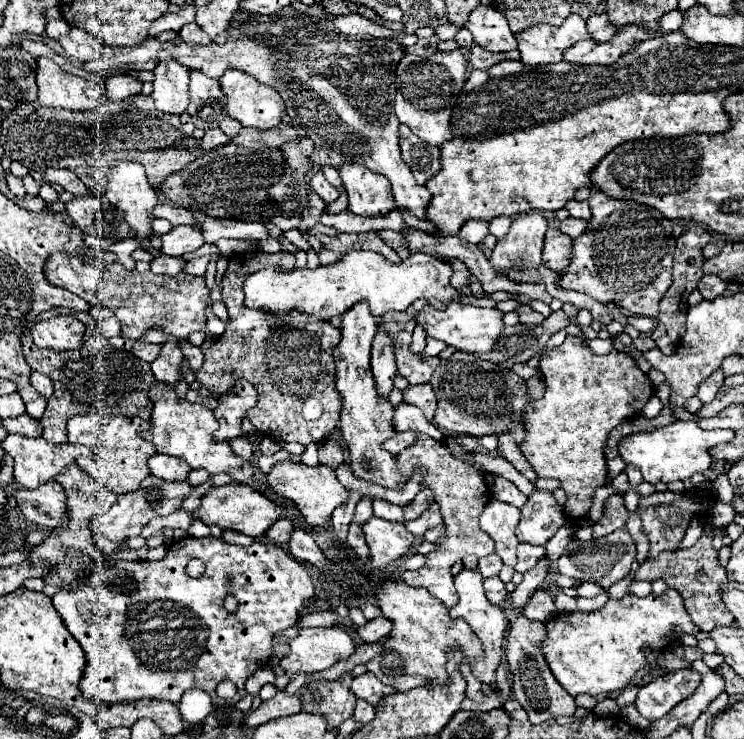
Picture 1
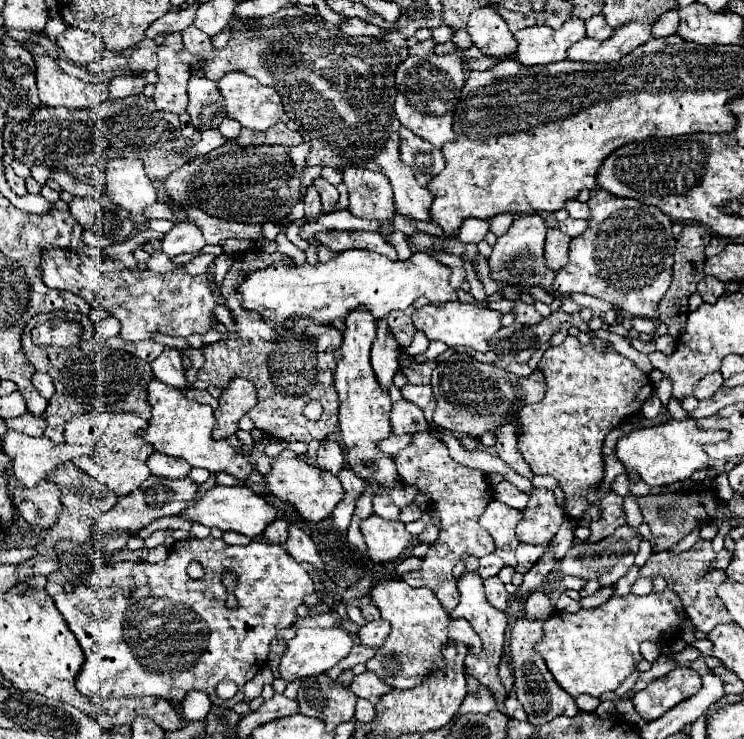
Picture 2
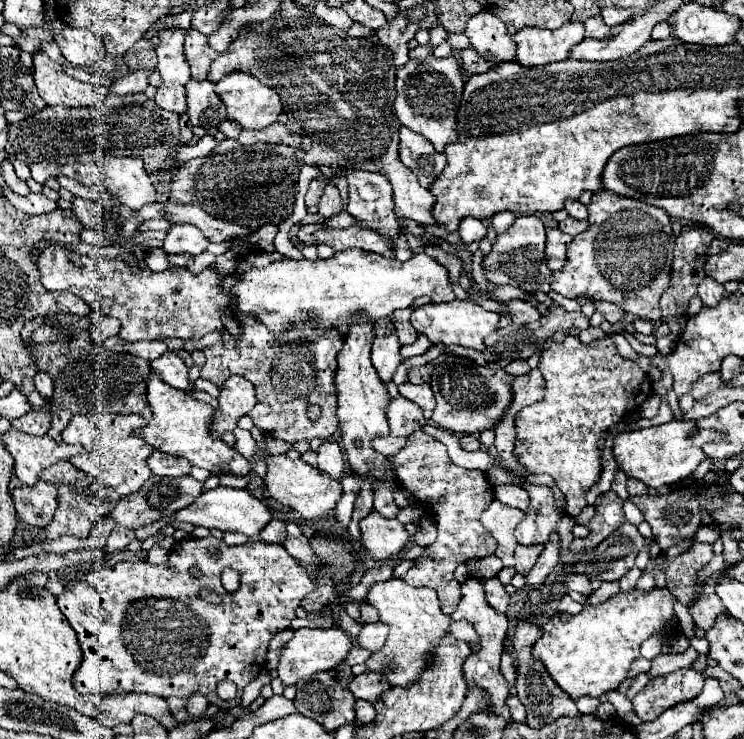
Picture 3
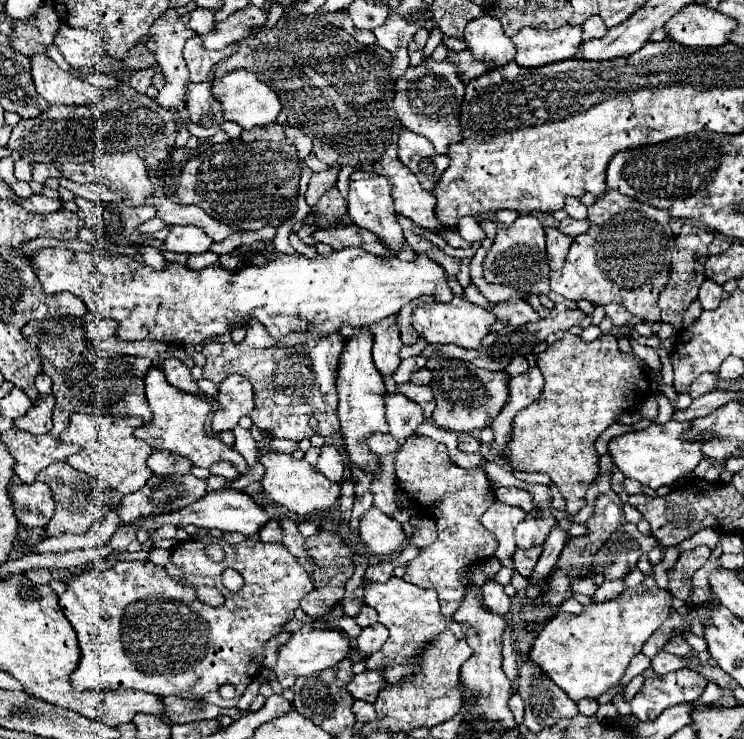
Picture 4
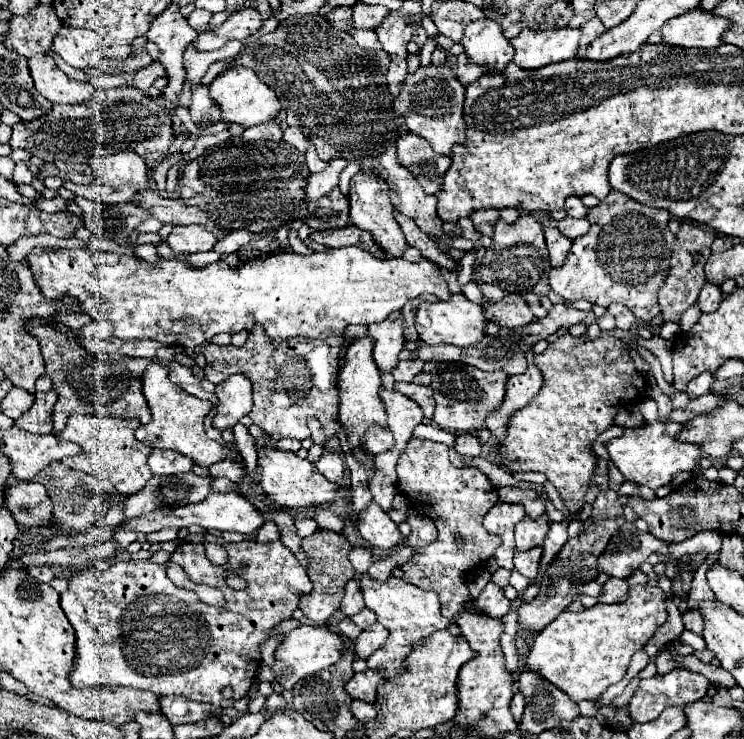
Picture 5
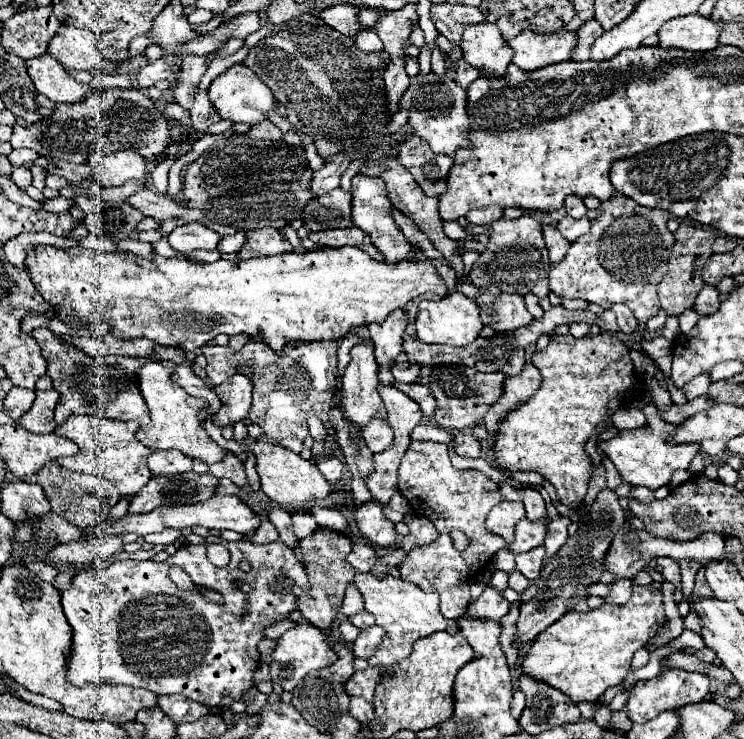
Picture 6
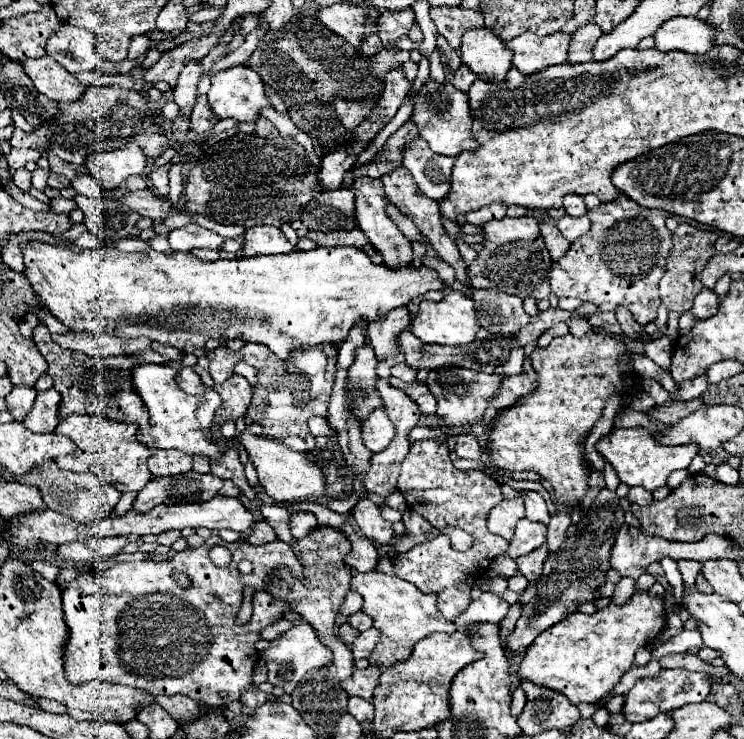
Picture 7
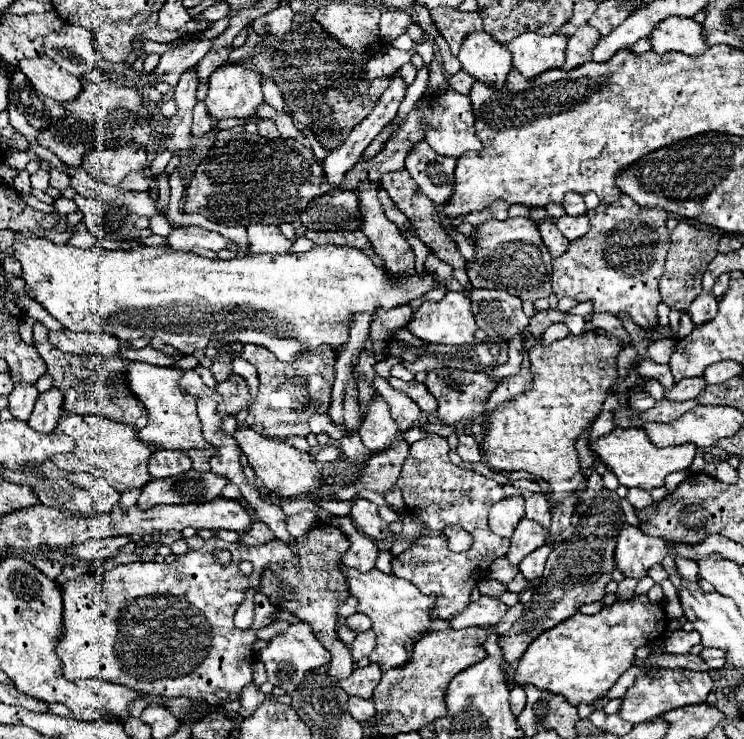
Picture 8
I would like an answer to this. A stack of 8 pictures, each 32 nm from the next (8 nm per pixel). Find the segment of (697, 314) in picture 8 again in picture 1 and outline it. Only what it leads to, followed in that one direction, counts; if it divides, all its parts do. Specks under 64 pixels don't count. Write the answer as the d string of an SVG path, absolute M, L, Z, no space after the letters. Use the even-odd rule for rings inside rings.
M704 276L698 282L698 290L704 296L704 300L714 300L714 298L722 296L726 292L726 288L728 288L728 284L724 280L720 280L718 276Z

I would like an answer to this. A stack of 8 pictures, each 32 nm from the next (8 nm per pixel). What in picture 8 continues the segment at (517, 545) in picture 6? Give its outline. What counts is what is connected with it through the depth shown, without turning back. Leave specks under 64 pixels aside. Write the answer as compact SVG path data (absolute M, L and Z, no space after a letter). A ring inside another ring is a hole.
M522 518L516 526L516 532L512 536L512 546L506 558L510 560L510 564L518 566L524 556L528 556L530 552L534 552L544 544L544 538L546 538L546 530L538 522Z

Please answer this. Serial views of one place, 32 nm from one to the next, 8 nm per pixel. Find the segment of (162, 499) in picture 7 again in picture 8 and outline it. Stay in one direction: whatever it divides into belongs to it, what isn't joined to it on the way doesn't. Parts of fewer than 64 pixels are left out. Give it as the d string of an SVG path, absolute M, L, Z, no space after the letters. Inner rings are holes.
M190 470L182 476L166 480L150 480L138 500L140 508L152 508L156 504L198 504L210 502L222 496L222 488L228 484L224 476L214 472Z

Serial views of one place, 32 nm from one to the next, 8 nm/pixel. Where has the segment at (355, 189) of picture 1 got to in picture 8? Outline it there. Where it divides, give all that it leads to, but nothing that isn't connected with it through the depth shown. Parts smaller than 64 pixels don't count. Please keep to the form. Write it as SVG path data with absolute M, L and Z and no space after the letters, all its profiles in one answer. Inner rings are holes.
M364 182L358 188L358 198L360 198L360 210L362 210L362 232L368 236L368 240L374 246L374 252L384 260L384 268L386 272L390 272L390 276L414 276L414 252L410 248L410 244L404 240L404 236L398 232L398 226L392 224L382 210L382 204L378 200L378 190L380 186L374 182Z

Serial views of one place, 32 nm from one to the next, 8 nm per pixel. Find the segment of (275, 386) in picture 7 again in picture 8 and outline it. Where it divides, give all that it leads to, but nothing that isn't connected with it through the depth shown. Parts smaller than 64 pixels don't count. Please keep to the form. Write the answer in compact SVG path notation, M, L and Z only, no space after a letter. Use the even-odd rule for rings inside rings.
M248 344L238 356L258 368L260 392L250 406L250 416L256 422L264 424L264 434L270 438L308 436L308 418L316 412L326 412L330 408L336 352L330 346L322 346L318 350L304 352L292 364L284 364L264 346ZM218 354L212 364L212 374L218 382L222 382L222 378L228 378L232 374L232 358L228 354Z

